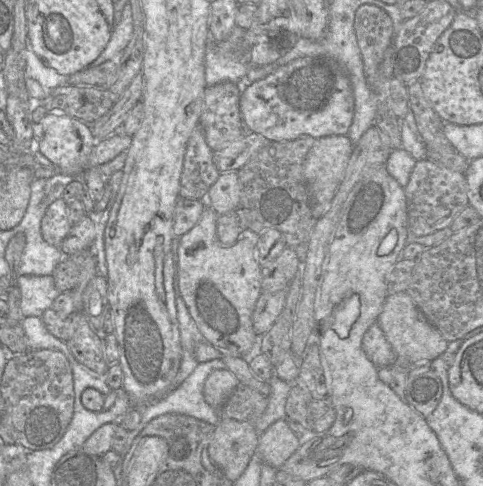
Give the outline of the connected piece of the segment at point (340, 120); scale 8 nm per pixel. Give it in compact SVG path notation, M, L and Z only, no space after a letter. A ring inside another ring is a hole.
M308 56L279 66L262 79L244 82L239 108L248 131L272 142L301 136L320 138L348 134L354 118L354 96L349 77L335 60Z

